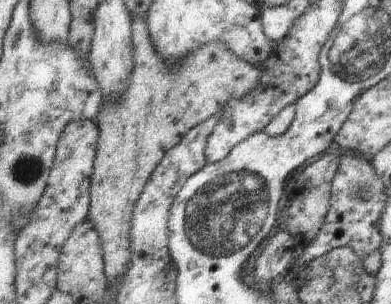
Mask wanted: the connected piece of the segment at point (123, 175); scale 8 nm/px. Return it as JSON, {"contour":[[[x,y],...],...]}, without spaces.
{"contour":[[[133,18],[134,42],[134,73],[132,82],[121,101],[113,105],[102,106],[99,112],[98,126],[100,128],[100,144],[96,156],[96,169],[92,178],[92,209],[89,219],[98,230],[104,248],[106,275],[109,286],[115,287],[127,274],[132,264],[132,222],[136,204],[152,180],[164,156],[174,146],[183,140],[187,133],[214,117],[226,108],[226,104],[233,99],[240,99],[252,93],[260,84],[263,76],[258,66],[253,66],[241,60],[232,50],[222,42],[215,41],[203,45],[179,65],[165,62],[157,54],[149,32],[148,21]]]}

